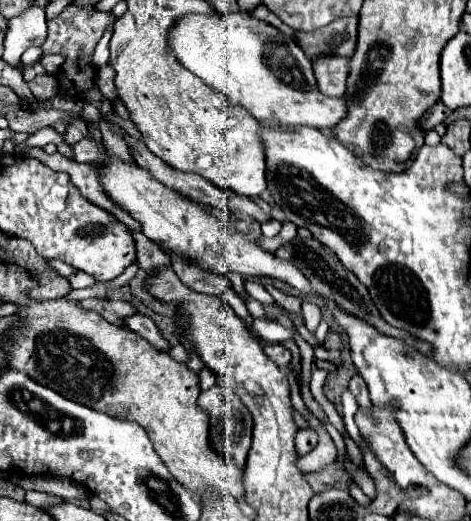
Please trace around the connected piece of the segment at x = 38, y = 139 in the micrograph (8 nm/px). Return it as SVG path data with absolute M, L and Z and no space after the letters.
M46 127L38 130L30 136L23 144L26 146L37 146L43 148L48 143L56 144L58 151L73 160L73 152L70 146L64 142L61 134L52 127Z

